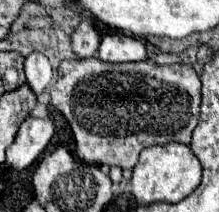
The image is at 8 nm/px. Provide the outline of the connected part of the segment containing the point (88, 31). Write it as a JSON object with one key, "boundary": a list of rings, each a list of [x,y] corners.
{"boundary":[[[81,20],[81,24],[71,34],[73,52],[79,58],[91,58],[91,56],[95,56],[97,50],[99,50],[99,42],[101,42],[101,36],[95,30],[95,26],[93,26],[91,20]]]}

